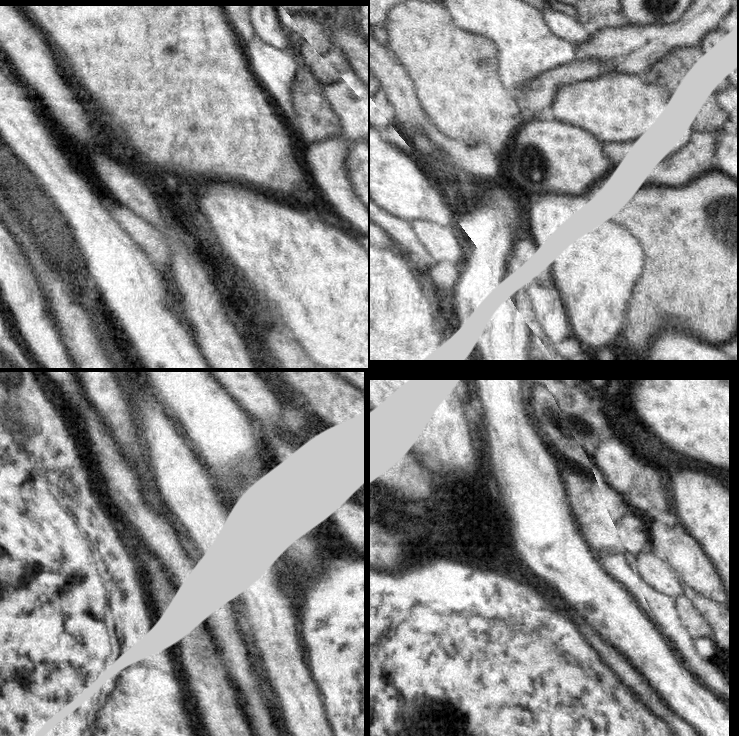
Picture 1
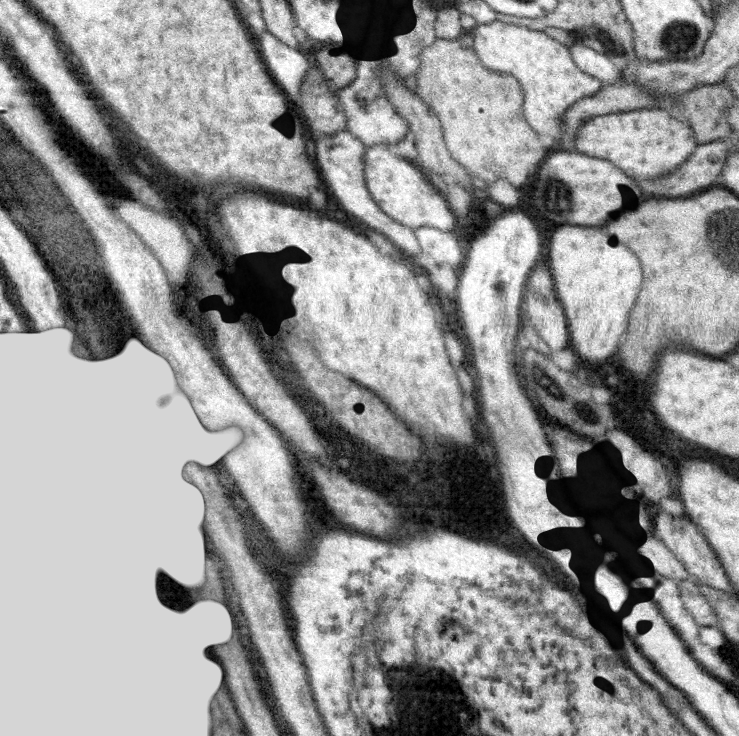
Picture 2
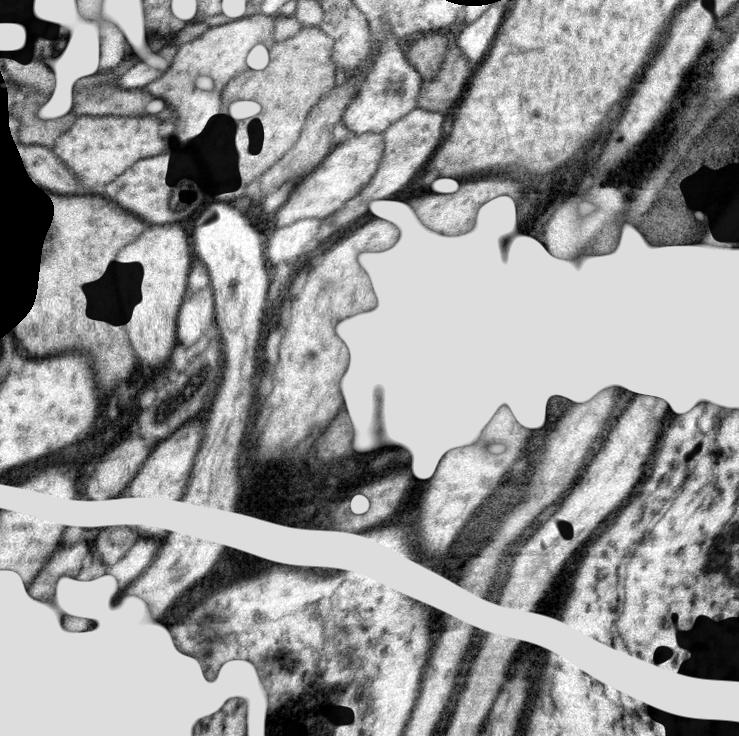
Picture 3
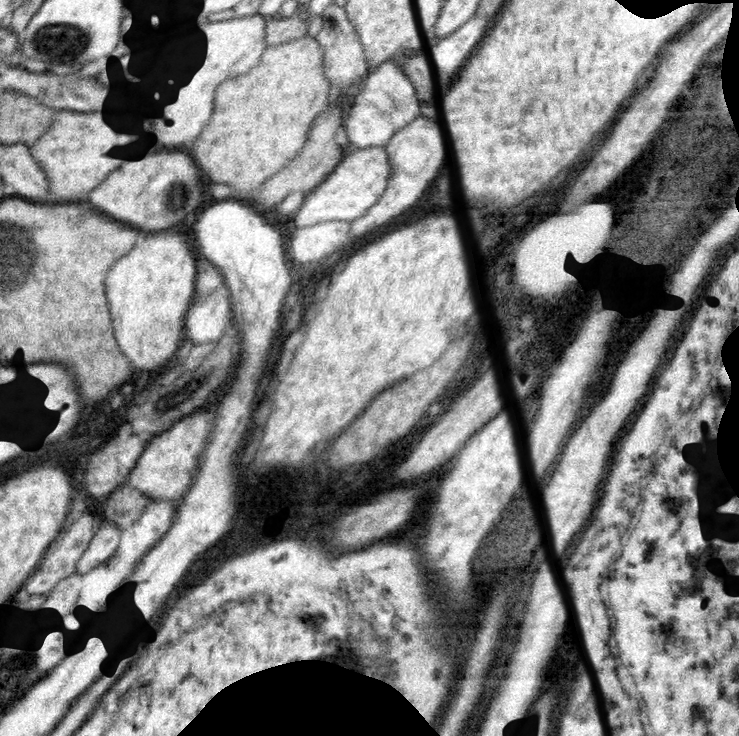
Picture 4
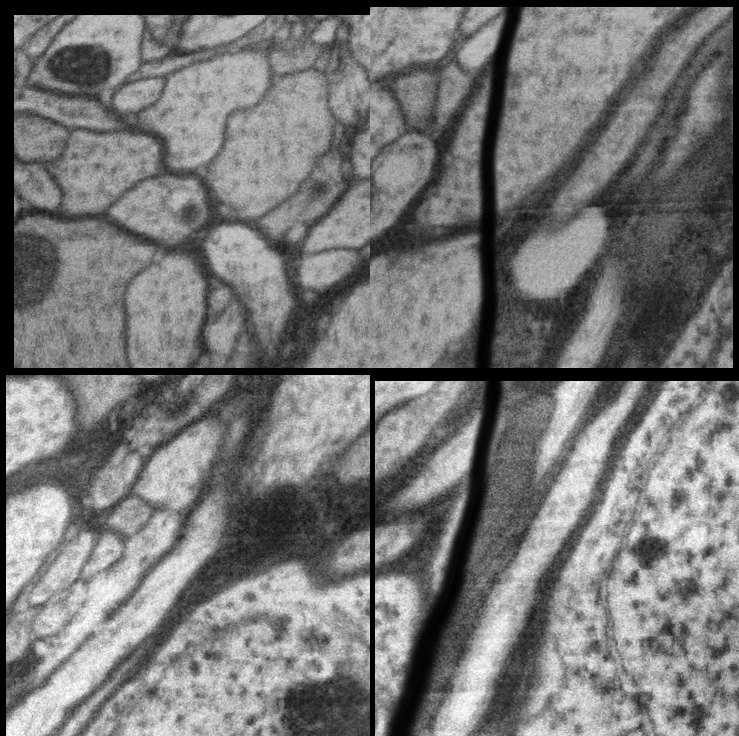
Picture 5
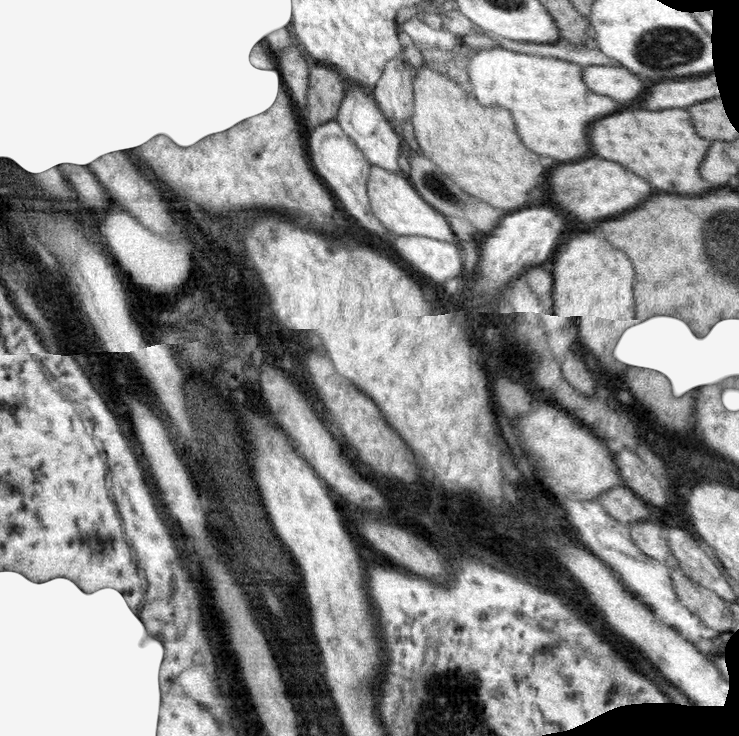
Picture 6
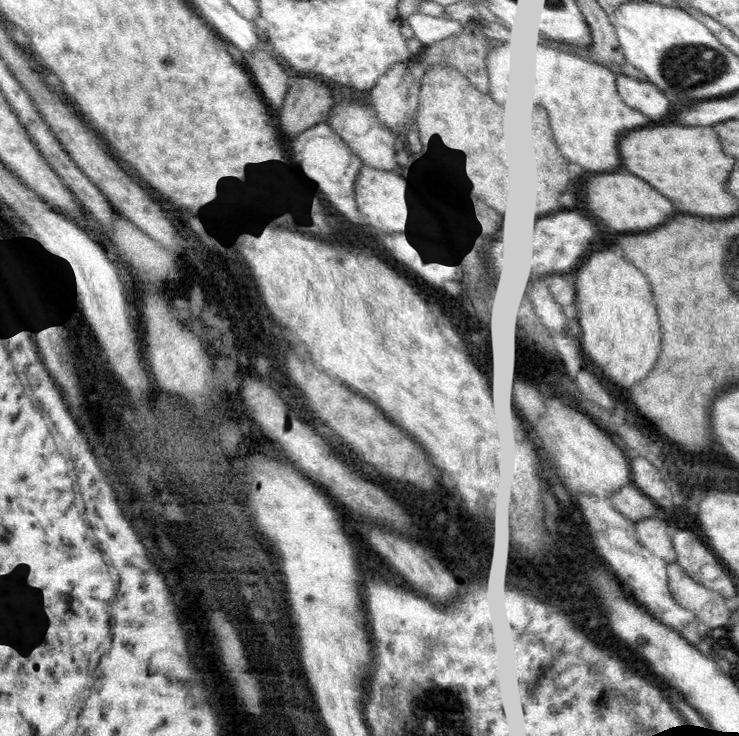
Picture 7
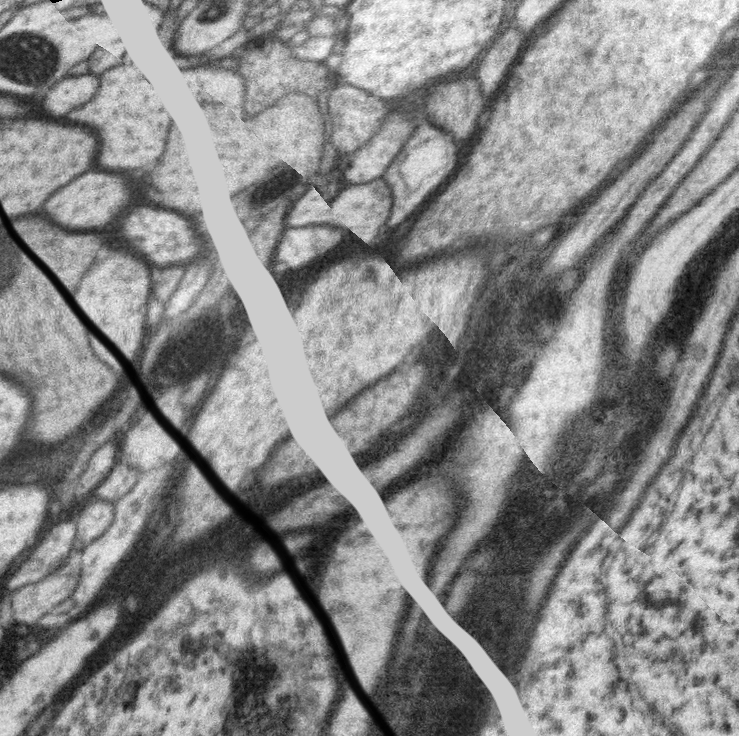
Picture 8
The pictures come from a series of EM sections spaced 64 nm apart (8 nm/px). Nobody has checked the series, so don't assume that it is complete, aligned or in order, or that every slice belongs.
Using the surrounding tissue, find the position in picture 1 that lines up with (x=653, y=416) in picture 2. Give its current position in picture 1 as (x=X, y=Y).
(x=649, y=430)

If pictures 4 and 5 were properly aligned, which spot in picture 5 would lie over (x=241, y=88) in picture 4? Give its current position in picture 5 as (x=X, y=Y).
(x=253, y=114)

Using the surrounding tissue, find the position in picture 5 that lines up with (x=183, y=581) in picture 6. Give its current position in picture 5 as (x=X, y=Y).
(x=561, y=581)

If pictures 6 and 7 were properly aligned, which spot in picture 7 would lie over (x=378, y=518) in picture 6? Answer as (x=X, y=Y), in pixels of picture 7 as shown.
(x=381, y=518)

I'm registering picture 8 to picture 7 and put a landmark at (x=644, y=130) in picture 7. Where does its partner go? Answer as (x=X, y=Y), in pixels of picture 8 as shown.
(x=76, y=123)

